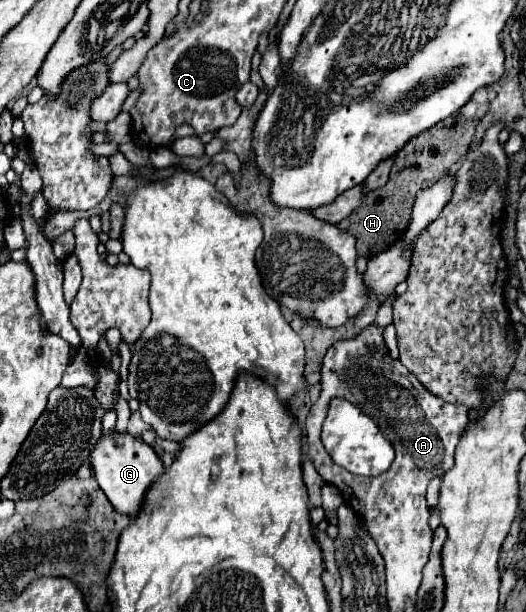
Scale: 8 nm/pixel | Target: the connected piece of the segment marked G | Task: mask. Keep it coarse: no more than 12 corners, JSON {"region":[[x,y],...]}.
{"region":[[104,432],[90,450],[94,478],[118,512],[136,516],[164,472],[136,436]]}

